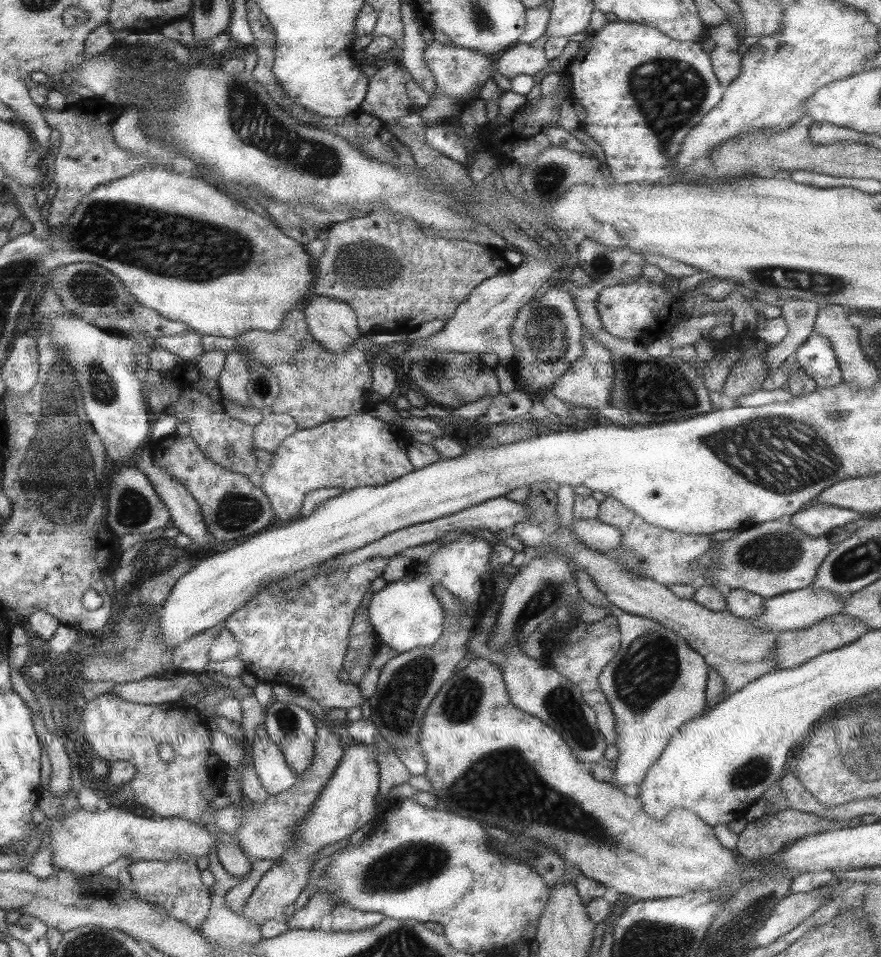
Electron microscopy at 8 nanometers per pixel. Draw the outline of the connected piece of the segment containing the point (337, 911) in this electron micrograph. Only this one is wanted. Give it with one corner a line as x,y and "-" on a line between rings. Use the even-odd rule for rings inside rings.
335,906
331,910
332,932
345,932
364,930
371,926
376,926
384,920
384,915
380,913
366,912
353,909
348,906

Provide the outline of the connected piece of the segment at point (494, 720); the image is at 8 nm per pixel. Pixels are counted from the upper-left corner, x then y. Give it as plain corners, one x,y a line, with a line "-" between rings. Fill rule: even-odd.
475,658
470,660
469,666
462,670
455,670
452,678
444,685
438,694
432,698
432,702
425,710
424,718
421,722
419,732
419,745
422,748
422,755
426,761
426,771
424,775
430,781
431,789
429,790
438,800
444,802
448,812
460,814
464,818
473,818
484,826
498,826
498,828
508,828
514,834
524,834
540,844
547,846
552,852
559,854
566,862
571,862
579,872
586,878
595,880
603,884
605,888
614,888
619,894
626,894
635,898
637,901
660,900
662,898
672,898
684,896
690,891
714,891
727,900
735,894
738,887
742,886
739,872
742,866
742,859
732,849
723,847
720,841
714,835
713,826
704,822
695,812
685,808
675,808
669,810
663,819
657,821
650,818
647,812
642,809
641,798
638,795
626,794
620,787
615,787
612,783
596,780
593,778
591,771
584,770
580,761
572,754
570,745
548,724
543,723
540,718
536,718
519,708
508,698
506,688
503,682
503,674
497,665
490,663
488,660
-
724,886
734,886
734,891
718,891

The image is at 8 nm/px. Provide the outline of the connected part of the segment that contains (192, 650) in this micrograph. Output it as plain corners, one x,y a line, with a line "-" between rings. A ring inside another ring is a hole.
224,622
216,625
214,629
206,630
182,642
174,648
172,652
172,662
174,668
182,669
184,673
204,673
204,667
209,663
210,644
214,638
218,638
218,632
226,628

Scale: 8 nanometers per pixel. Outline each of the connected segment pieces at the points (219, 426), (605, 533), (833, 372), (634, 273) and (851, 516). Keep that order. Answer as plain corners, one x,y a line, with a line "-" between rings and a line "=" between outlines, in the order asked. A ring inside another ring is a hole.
187,361
178,363
172,372
166,372
161,379
161,387
147,386
145,388
152,420
172,416
178,419
178,423
187,424
190,428
189,435
196,446
210,460
232,472
247,476
254,486
260,487
263,483
263,470
257,456
253,453
256,449
253,427
234,420
226,414
224,398
217,381
205,377
197,370
197,367
=
598,519
575,520
564,528
572,531
586,546
599,550
601,553
613,552
622,542
621,532
613,526
604,524
=
815,332
794,352
791,362
802,367
818,389
832,388
844,381
834,349
828,340
=
584,239
577,247
577,266
591,278
593,287
599,291
643,277
644,257
631,248
611,249
592,239
=
812,503
810,506
794,513
791,516
790,524
802,530
808,536
819,537
826,536
834,528
854,522
858,518
862,518
862,516
852,512
852,510
844,510
844,508
827,504

